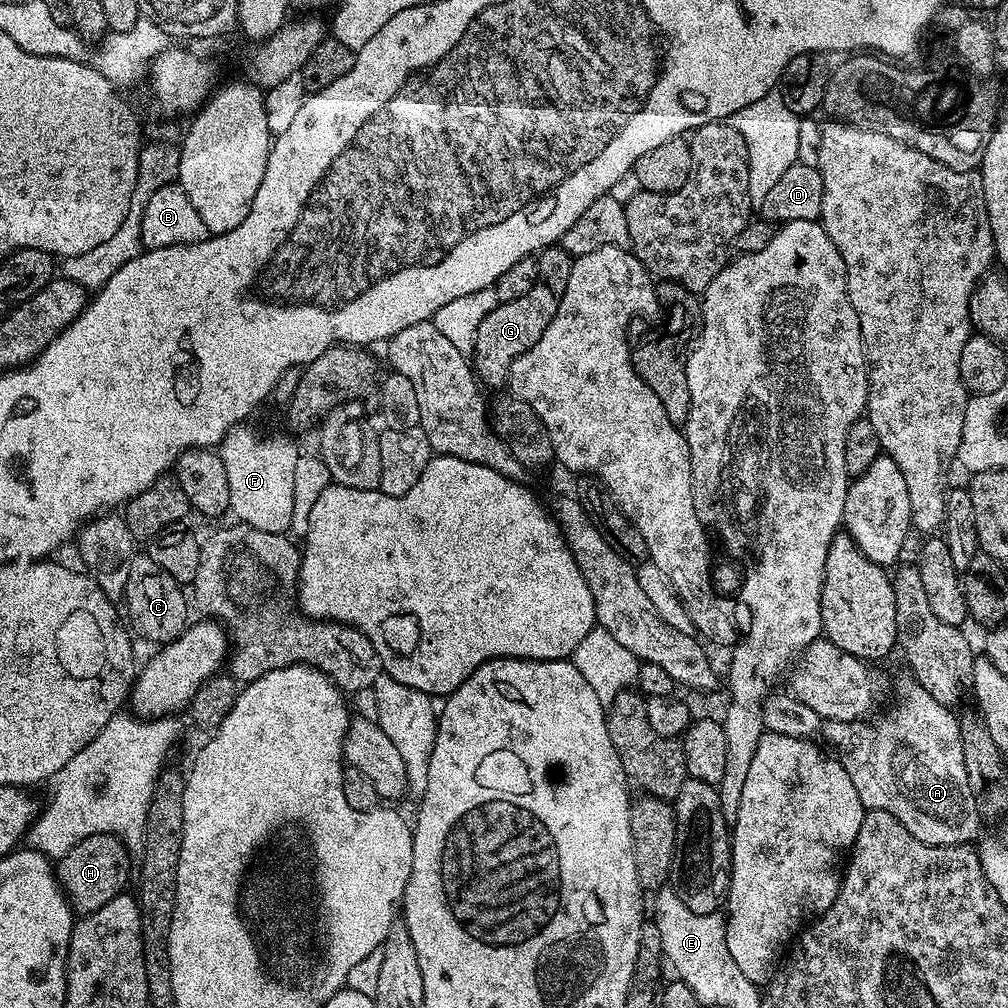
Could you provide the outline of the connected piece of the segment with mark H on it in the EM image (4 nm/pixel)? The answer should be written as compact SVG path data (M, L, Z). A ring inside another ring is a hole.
M99 832L90 838L82 838L78 846L59 857L54 871L73 913L87 914L98 910L98 906L106 906L106 902L127 889L124 887L128 884L128 875L134 872L134 860L118 836L111 832Z

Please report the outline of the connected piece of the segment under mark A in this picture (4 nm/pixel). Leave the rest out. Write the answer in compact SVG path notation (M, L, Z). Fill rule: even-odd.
M905 678L896 688L896 705L885 716L878 717L879 715L877 715L875 717L875 720L877 719L876 724L871 724L873 721L868 718L851 720L850 722L825 720L822 724L822 737L824 736L825 740L823 740L823 743L829 749L836 748L832 750L838 757L840 765L846 770L846 774L850 774L850 782L854 782L854 790L858 790L858 798L862 798L865 809L886 810L886 814L894 814L894 818L898 818L898 822L902 822L902 826L906 826L906 830L910 830L910 834L914 834L914 838L918 838L918 842L926 842L930 846L971 845L981 835L980 824L982 825L982 817L976 810L976 803L970 790L970 778L966 778L966 761L962 759L960 720L952 712L955 711L949 705L934 702L934 698L930 698L930 694L926 694L926 690L922 690L922 686L917 684L915 680Z

